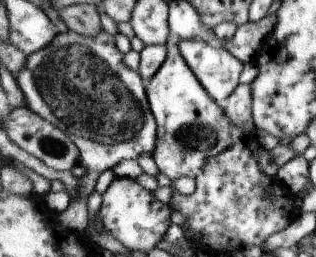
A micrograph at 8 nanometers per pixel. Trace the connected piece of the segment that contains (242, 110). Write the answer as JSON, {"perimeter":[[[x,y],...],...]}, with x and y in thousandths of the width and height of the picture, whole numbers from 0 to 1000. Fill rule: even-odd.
{"perimeter":[[[756,327],[753,346],[728,370],[706,409],[718,455],[737,471],[737,486],[763,494],[775,510],[810,518],[813,494],[801,463],[801,362],[791,327]]]}

